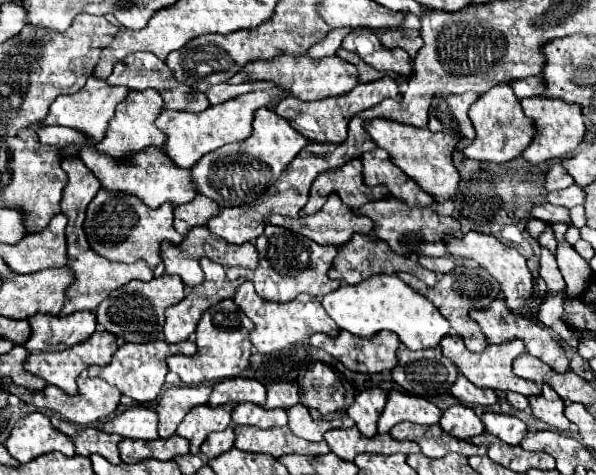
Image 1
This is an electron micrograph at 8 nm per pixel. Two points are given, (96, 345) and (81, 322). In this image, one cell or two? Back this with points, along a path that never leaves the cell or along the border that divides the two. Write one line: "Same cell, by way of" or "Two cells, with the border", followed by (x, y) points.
Two cells, with the border (29, 354), (65, 351), (78, 343), (82, 343), (82, 341), (87, 341), (90, 335), (98, 329)

